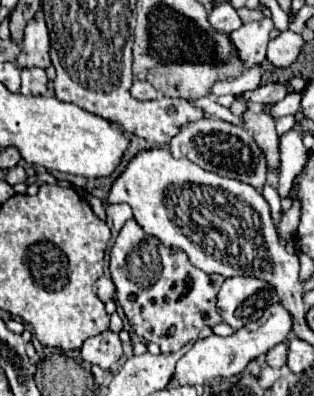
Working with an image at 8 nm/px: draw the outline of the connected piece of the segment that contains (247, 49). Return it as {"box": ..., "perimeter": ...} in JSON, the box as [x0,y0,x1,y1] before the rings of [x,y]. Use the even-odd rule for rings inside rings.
{"box":[230,17,274,69],"perimeter":[[[264,17],[262,21],[246,23],[240,29],[230,33],[230,43],[238,51],[240,61],[244,63],[244,69],[250,69],[266,59],[266,45],[270,41],[270,31],[274,29],[272,19]]]}

